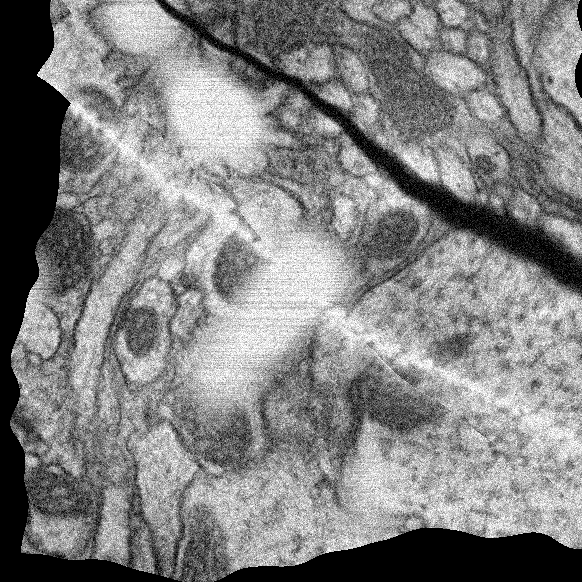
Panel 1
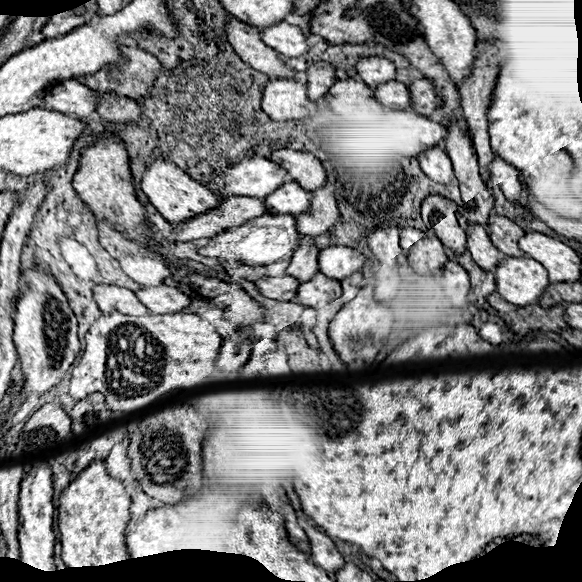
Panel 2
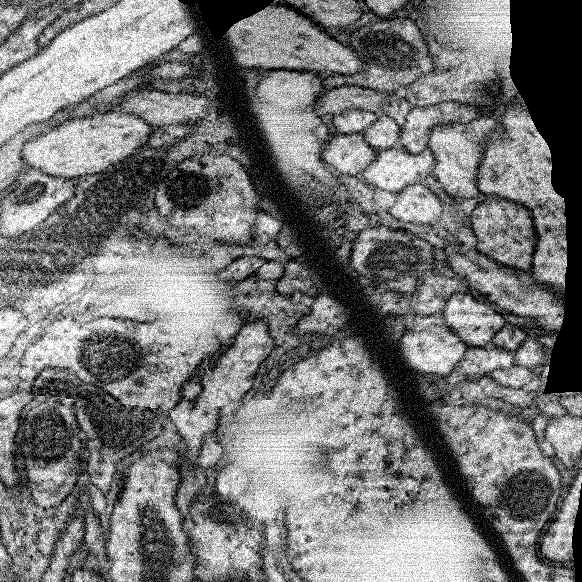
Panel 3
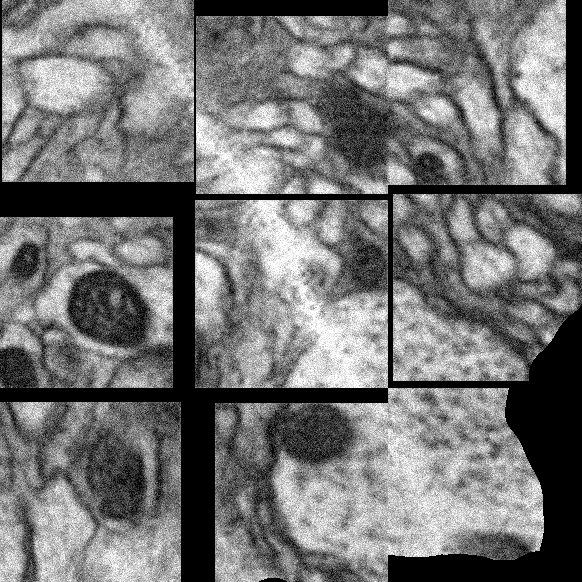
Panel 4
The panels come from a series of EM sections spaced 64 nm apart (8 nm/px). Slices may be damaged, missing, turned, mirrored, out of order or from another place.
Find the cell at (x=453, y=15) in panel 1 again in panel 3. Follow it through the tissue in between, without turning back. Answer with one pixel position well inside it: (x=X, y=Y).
(x=349, y=122)

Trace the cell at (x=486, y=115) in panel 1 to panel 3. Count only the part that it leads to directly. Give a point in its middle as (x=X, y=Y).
(x=417, y=206)

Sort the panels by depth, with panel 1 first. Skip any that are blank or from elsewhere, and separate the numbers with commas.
1, 4, 2, 3

